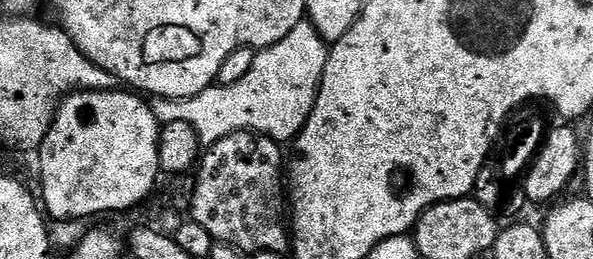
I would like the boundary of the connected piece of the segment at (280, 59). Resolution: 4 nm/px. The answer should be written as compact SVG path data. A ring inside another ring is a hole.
M302 21L282 41L256 51L254 65L231 85L207 87L189 99L156 99L151 104L156 122L163 125L188 119L205 148L236 131L251 131L284 145L295 140L316 104L320 78L326 69L329 48L311 22Z

